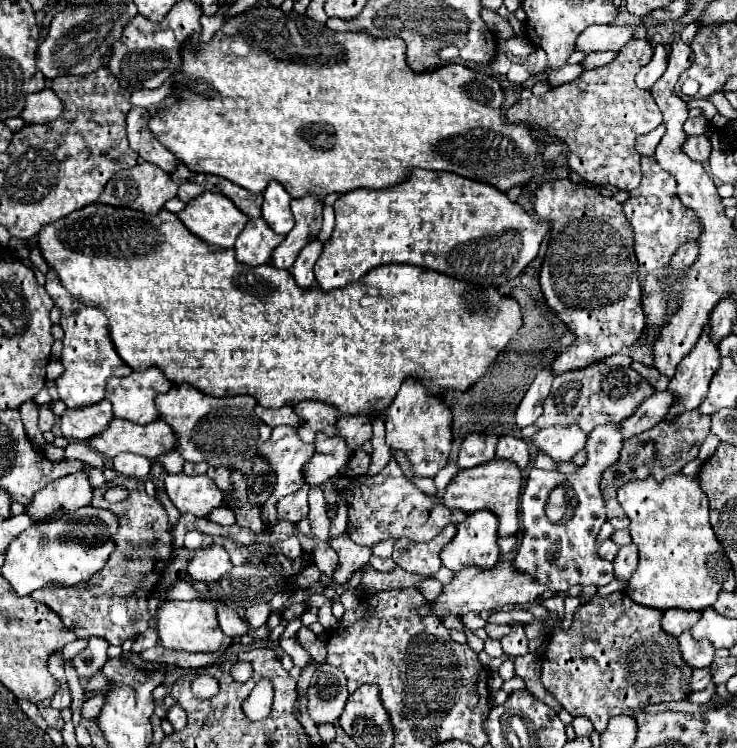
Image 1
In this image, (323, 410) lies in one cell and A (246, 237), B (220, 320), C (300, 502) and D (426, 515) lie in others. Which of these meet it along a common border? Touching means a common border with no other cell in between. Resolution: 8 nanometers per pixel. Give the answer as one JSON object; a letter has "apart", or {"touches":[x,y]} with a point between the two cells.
{"A":"apart","B":{"touches":[322,401]},"C":"apart","D":"apart"}

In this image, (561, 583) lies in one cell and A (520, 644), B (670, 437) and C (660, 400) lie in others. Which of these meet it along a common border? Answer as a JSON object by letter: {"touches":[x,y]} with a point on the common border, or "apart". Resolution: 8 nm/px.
{"A":"apart","B":{"touches":[603,475]},"C":{"touches":[621,432]}}

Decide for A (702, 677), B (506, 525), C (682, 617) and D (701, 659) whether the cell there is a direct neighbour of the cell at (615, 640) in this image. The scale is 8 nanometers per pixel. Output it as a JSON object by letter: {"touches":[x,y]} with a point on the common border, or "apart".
{"A":{"touches":[689,681]},"B":"apart","C":{"touches":[663,628]},"D":{"touches":[683,657]}}

